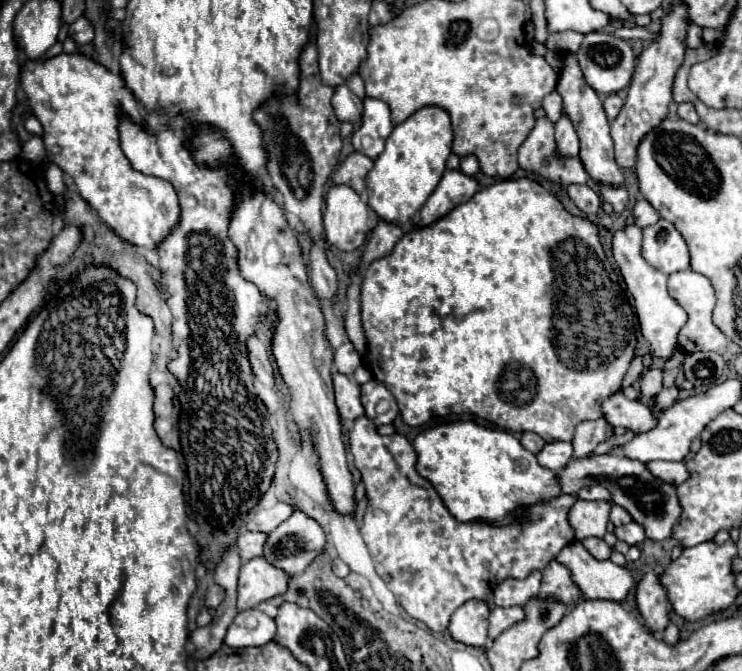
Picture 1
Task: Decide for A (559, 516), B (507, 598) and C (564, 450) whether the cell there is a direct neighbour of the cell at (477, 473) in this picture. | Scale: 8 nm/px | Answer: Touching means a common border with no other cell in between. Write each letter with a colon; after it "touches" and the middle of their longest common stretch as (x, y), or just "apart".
A: touches (469, 520)
B: apart
C: touches (540, 465)

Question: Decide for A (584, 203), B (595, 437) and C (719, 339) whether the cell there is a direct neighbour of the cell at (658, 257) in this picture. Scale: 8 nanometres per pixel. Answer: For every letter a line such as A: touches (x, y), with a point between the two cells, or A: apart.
A: apart
B: apart
C: touches (678, 271)

